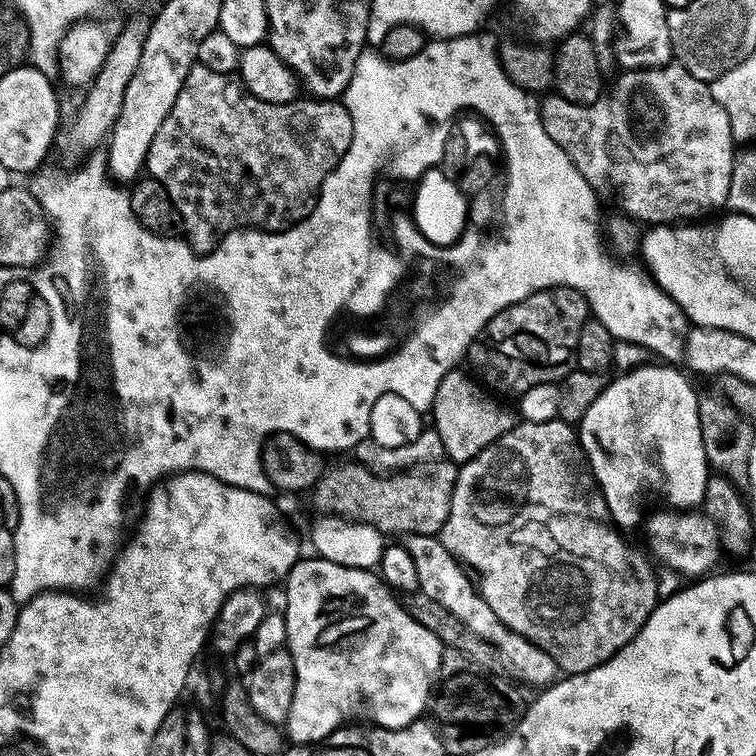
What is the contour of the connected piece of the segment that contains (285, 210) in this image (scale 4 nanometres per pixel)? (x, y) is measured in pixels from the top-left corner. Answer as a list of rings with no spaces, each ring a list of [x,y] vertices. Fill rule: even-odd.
[[[199,62],[193,66],[190,74],[186,74],[186,78],[182,82],[182,90],[179,91],[179,97],[174,98],[174,106],[170,110],[170,114],[166,114],[166,121],[162,122],[162,126],[158,126],[158,134],[154,134],[154,142],[150,142],[146,172],[151,179],[162,182],[162,186],[166,187],[166,194],[170,194],[171,201],[174,202],[174,206],[179,212],[183,239],[188,241],[193,253],[211,255],[226,233],[241,226],[251,226],[270,232],[283,232],[285,228],[293,228],[299,220],[305,220],[314,210],[316,197],[320,195],[324,179],[335,170],[350,146],[354,134],[354,122],[350,118],[346,106],[339,99],[304,99],[308,100],[297,98],[285,104],[262,102],[262,98],[254,98],[254,94],[245,90],[244,85],[235,75],[210,70],[205,64]]]

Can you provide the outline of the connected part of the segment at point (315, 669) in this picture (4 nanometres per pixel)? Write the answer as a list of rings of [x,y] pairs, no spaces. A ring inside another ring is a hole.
[[[321,558],[313,559],[297,559],[296,565],[289,570],[286,577],[288,589],[284,592],[285,600],[282,613],[288,631],[286,647],[289,654],[292,655],[294,670],[296,671],[294,698],[290,702],[290,714],[286,721],[287,739],[293,745],[316,744],[320,740],[325,740],[337,728],[343,728],[349,722],[359,721],[356,720],[359,716],[364,719],[361,721],[371,722],[377,728],[401,728],[410,722],[421,719],[428,707],[428,698],[432,695],[432,682],[436,678],[437,670],[440,669],[440,654],[442,651],[440,640],[434,638],[434,634],[430,634],[430,630],[426,630],[426,626],[422,626],[418,622],[414,622],[414,618],[410,618],[410,614],[404,608],[403,603],[394,595],[393,589],[389,588],[375,571],[347,568]]]

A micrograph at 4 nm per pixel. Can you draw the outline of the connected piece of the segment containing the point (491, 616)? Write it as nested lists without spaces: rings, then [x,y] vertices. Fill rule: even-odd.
[[[405,535],[402,543],[406,551],[414,558],[414,566],[418,569],[419,592],[434,598],[434,602],[442,602],[442,606],[446,606],[446,610],[450,610],[450,614],[454,614],[454,618],[458,618],[458,622],[466,622],[466,626],[470,626],[470,630],[474,630],[474,634],[478,634],[483,640],[494,645],[496,651],[500,653],[503,663],[505,665],[508,663],[526,683],[547,686],[557,679],[558,669],[554,658],[550,654],[546,654],[546,650],[542,650],[534,642],[522,638],[502,623],[498,614],[494,614],[494,610],[490,610],[490,602],[486,602],[486,598],[480,595],[473,577],[465,571],[461,561],[457,560],[450,550],[446,550],[439,535]]]

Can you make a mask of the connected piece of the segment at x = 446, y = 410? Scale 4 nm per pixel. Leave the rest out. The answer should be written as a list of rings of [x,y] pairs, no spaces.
[[[453,370],[444,375],[430,409],[430,416],[436,419],[434,431],[442,438],[444,456],[457,465],[473,460],[482,449],[491,446],[498,437],[505,436],[514,427],[511,414],[460,371]]]

